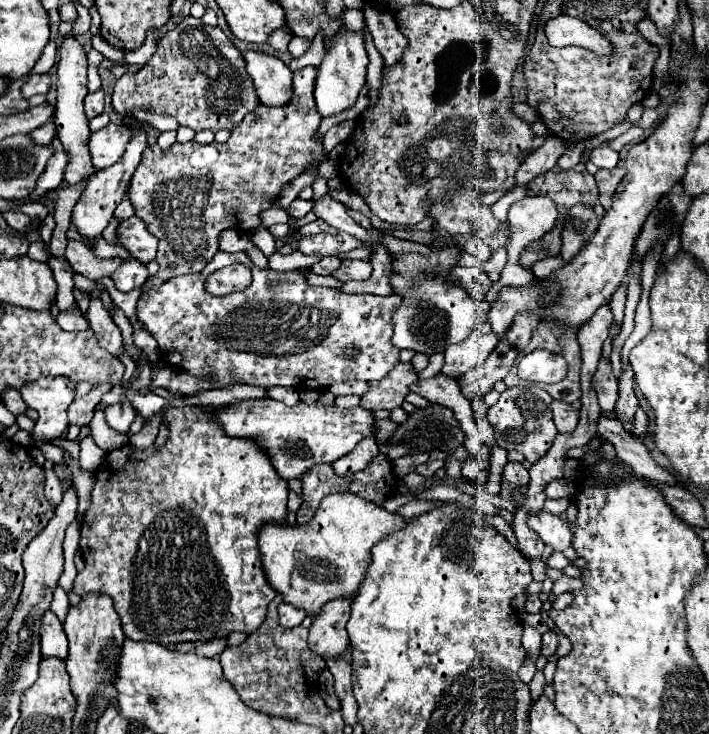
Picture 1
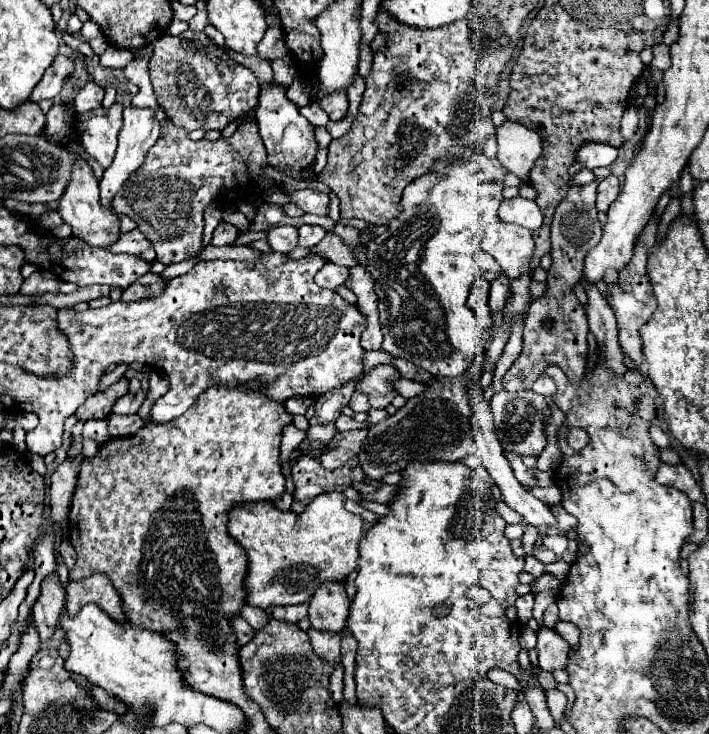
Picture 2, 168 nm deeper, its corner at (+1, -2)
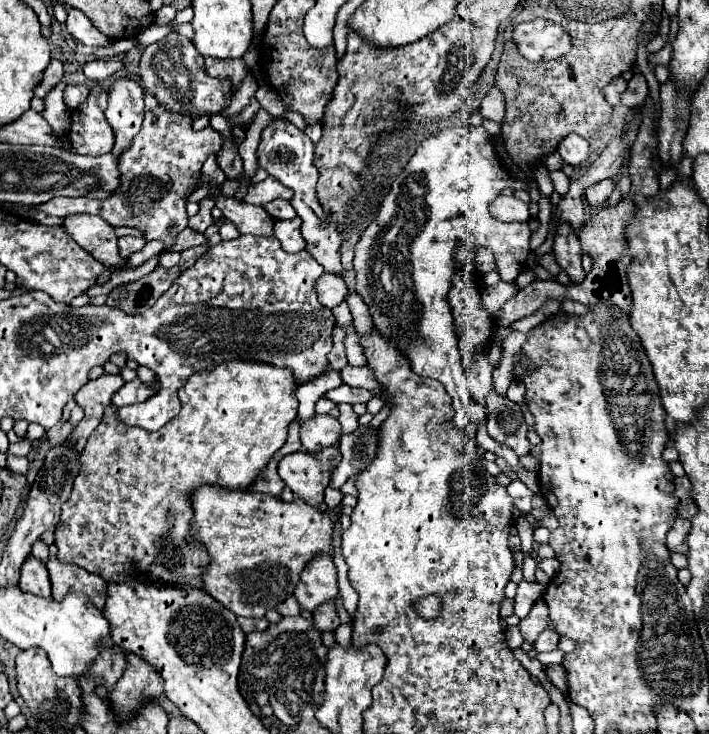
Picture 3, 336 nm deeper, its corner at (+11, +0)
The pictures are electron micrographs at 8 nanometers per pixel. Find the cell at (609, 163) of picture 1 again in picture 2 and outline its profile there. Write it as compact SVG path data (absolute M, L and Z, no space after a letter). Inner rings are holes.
M587 141L577 149L577 155L575 155L575 161L587 169L609 167L615 159L617 159L617 149L599 141Z

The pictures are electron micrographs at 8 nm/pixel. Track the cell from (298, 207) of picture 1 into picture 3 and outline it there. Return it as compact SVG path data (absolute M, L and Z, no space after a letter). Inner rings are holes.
M277 199L273 203L267 203L265 205L265 211L273 217L273 219L293 219L297 213L293 209L293 205L289 201L283 201L283 199Z

